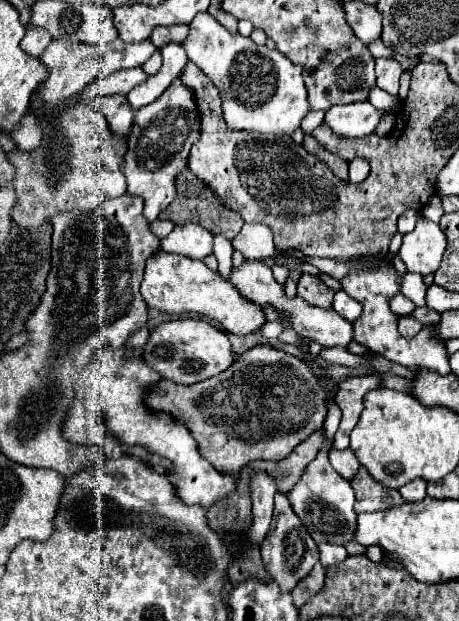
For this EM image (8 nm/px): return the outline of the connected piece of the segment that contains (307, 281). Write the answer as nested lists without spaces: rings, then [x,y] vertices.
[[[301,276],[299,284],[297,284],[297,294],[301,294],[301,298],[305,298],[307,302],[319,306],[319,308],[331,308],[333,304],[333,290],[327,288],[317,276]]]

